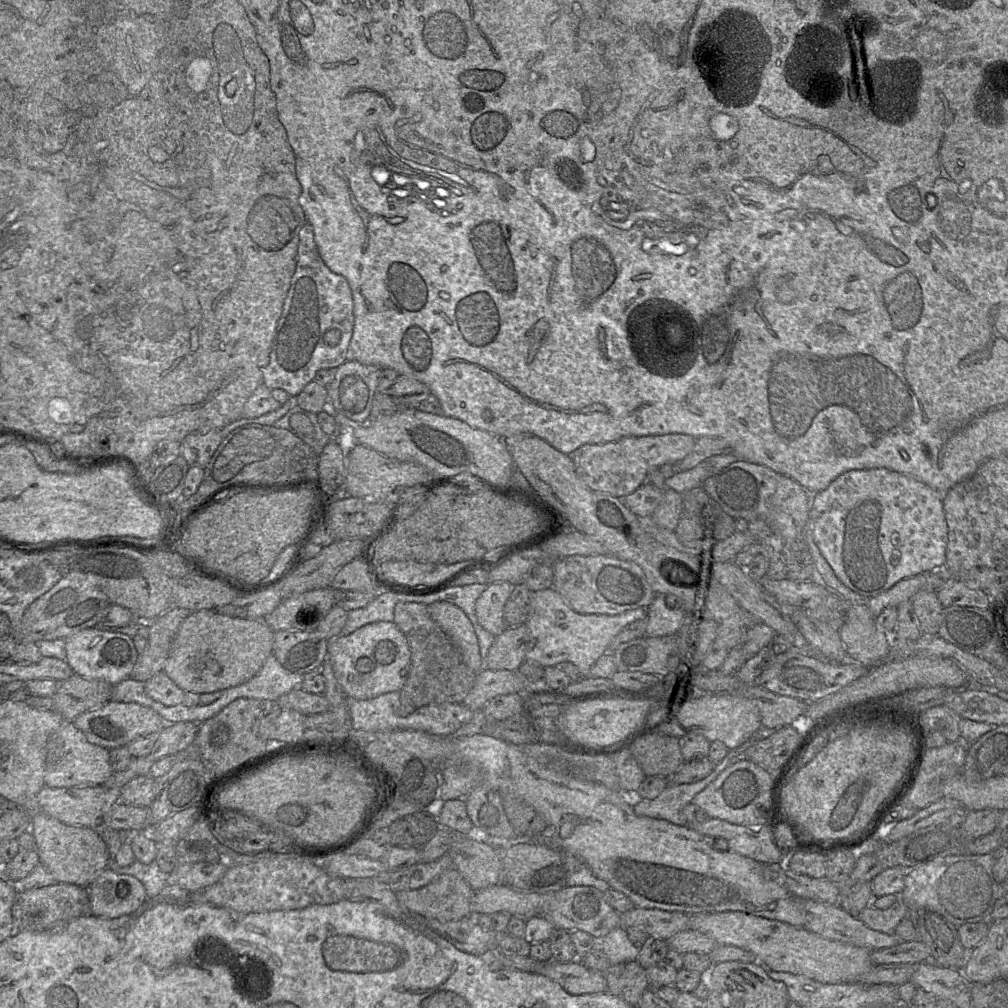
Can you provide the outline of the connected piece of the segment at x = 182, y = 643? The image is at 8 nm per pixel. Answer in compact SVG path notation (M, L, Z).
M200 610L181 623L164 672L184 692L212 693L250 680L272 654L275 632L264 620L231 617L215 610Z

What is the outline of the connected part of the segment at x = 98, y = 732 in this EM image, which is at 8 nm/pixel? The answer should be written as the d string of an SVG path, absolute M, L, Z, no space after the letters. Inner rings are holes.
M108 701L105 704L78 715L73 724L83 732L92 744L108 750L126 746L132 740L151 734L158 734L166 725L161 716L152 708L138 703Z

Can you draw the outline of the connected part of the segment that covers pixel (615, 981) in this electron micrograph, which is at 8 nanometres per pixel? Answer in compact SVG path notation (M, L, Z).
M635 960L611 965L605 972L607 993L638 1007L643 993L650 988L646 970Z

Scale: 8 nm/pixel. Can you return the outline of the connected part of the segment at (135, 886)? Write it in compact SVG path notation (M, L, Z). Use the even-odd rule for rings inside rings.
M104 870L87 887L89 914L118 918L138 910L147 899L143 883L136 877Z

